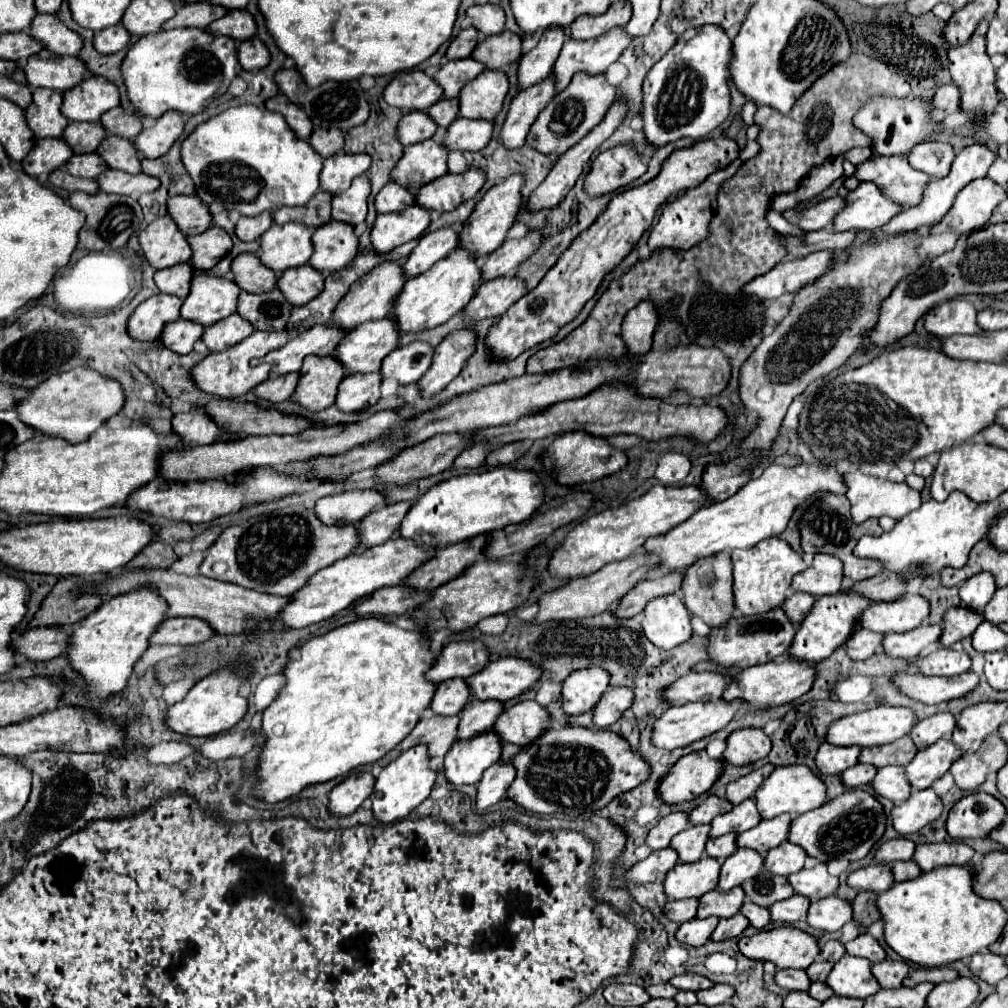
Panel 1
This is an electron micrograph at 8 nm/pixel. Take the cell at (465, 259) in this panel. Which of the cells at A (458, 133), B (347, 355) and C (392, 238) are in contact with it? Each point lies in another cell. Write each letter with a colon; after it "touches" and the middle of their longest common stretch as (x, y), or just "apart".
A: apart
B: touches (396, 322)
C: apart

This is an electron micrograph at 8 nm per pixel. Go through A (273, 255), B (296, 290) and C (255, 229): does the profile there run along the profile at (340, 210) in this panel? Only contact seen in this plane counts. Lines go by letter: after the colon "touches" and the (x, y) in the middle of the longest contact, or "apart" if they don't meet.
A: apart
B: apart
C: apart

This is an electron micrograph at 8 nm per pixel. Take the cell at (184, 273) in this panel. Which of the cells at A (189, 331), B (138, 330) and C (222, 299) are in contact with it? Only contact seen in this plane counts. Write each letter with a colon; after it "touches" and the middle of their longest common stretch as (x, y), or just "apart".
A: apart
B: touches (173, 295)
C: touches (189, 288)

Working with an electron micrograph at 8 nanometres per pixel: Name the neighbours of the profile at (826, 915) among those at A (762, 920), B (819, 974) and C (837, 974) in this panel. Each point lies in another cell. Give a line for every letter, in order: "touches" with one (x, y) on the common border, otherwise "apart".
A: apart
B: apart
C: apart

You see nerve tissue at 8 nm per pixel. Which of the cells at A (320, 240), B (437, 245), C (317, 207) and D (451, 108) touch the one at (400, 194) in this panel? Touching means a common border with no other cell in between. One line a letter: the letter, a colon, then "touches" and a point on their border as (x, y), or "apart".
A: apart
B: apart
C: apart
D: apart

